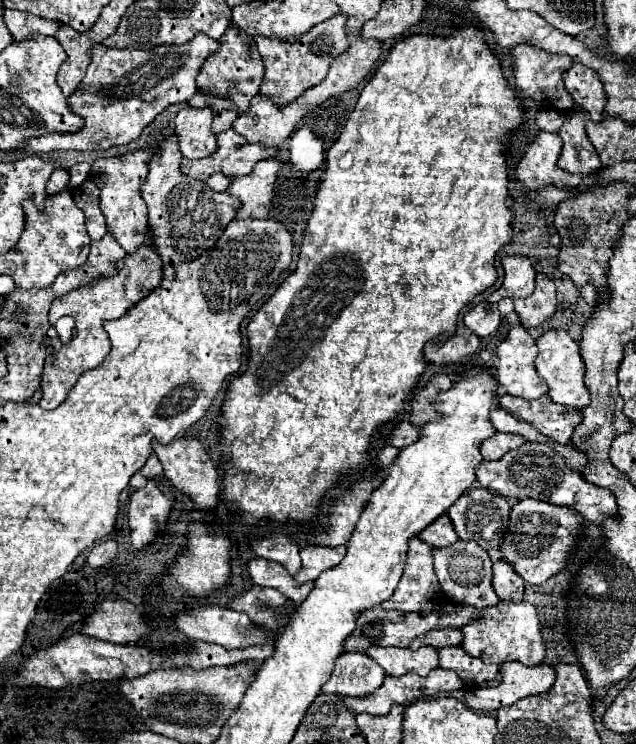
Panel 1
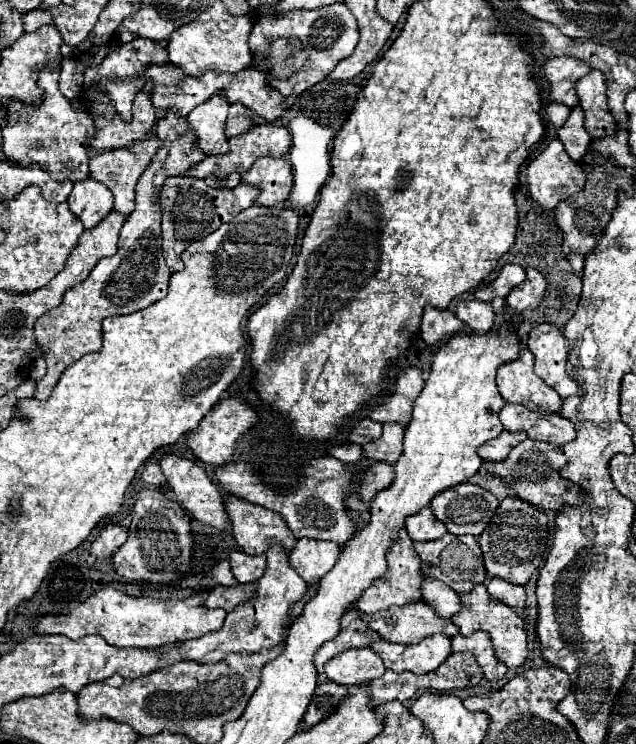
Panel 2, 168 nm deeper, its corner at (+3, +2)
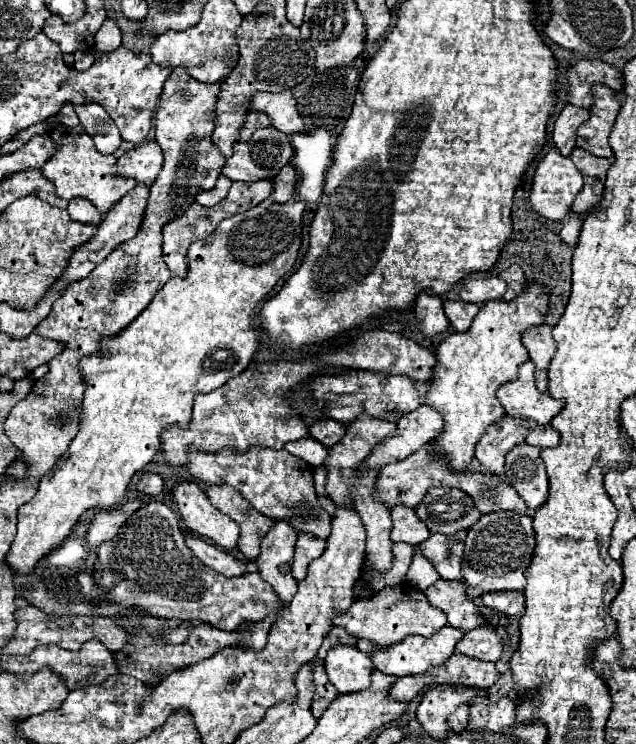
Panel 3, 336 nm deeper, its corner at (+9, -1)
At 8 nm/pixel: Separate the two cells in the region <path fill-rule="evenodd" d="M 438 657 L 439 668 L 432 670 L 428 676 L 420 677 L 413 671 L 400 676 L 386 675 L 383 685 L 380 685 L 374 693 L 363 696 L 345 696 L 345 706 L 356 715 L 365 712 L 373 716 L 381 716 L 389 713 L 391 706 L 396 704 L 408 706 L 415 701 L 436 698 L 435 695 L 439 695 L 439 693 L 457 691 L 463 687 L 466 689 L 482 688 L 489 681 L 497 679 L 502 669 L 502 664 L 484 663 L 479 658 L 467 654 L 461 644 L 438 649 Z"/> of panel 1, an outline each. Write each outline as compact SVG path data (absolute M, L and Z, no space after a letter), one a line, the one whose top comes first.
M456 645L438 649L439 668L455 671L466 689L482 688L500 676L502 664L484 663Z
M438 668L432 670L426 677L420 677L419 674L410 671L400 676L386 675L383 685L380 685L374 693L363 696L345 696L344 703L348 710L353 711L356 715L365 712L373 716L381 716L389 713L391 706L396 704L408 706L415 703L415 701L436 698L435 695L439 695L439 693L457 691L463 687L463 680L457 676L455 671L450 671L450 669Z

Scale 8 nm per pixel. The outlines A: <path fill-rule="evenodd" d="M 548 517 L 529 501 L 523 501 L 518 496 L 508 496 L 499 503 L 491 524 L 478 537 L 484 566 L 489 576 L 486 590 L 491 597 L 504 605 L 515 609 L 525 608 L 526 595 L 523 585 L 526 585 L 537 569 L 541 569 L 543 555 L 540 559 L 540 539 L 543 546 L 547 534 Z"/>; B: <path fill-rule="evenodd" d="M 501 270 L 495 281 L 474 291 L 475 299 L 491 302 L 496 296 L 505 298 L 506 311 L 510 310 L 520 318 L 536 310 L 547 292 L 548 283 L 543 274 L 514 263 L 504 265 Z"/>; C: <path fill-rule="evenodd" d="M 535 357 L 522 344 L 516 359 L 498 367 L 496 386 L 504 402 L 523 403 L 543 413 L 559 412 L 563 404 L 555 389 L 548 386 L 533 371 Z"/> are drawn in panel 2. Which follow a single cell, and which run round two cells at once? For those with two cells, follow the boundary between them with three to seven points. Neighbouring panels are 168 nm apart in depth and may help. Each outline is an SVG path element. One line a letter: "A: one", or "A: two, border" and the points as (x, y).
A: two, border (489, 578), (501, 576), (510, 582), (522, 586)
B: two, border (525, 268), (525, 279), (504, 297)
C: one

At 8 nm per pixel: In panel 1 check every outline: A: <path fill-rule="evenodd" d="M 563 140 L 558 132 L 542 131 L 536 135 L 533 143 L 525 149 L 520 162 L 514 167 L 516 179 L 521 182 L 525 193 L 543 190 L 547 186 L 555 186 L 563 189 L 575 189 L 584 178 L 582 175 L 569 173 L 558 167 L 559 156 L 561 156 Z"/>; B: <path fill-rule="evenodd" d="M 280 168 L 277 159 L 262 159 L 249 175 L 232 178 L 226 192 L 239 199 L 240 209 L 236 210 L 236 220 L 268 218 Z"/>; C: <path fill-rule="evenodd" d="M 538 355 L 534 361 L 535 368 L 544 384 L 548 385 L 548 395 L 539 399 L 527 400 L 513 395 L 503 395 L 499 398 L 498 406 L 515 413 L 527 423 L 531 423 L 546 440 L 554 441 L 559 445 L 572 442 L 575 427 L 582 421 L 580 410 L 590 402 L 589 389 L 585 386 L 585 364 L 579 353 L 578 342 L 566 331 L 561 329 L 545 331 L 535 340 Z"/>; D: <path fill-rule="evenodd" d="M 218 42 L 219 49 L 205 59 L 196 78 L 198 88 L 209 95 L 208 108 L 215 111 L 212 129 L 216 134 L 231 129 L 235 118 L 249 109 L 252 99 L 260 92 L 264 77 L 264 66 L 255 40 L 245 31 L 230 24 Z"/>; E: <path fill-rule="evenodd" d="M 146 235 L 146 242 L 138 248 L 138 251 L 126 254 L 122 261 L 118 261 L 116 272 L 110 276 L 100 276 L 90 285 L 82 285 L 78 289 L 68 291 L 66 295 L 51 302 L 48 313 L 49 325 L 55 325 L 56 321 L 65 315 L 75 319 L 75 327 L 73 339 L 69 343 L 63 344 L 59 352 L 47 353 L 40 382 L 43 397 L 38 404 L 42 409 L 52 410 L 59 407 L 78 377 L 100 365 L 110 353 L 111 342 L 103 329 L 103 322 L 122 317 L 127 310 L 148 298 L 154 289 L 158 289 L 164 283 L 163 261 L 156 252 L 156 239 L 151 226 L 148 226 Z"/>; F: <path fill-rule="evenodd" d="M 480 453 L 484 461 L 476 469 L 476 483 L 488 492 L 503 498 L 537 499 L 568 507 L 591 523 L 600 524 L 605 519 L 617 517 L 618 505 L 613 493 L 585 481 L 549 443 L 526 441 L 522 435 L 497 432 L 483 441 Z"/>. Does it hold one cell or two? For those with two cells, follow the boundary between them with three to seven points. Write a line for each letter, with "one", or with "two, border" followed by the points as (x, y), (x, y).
A: one
B: one
C: two, border (547, 396), (559, 404), (579, 410)
D: two, border (209, 96), (226, 98), (234, 104), (235, 109), (239, 113)
E: one
F: two, border (526, 442), (514, 449), (508, 450), (498, 459), (484, 460)

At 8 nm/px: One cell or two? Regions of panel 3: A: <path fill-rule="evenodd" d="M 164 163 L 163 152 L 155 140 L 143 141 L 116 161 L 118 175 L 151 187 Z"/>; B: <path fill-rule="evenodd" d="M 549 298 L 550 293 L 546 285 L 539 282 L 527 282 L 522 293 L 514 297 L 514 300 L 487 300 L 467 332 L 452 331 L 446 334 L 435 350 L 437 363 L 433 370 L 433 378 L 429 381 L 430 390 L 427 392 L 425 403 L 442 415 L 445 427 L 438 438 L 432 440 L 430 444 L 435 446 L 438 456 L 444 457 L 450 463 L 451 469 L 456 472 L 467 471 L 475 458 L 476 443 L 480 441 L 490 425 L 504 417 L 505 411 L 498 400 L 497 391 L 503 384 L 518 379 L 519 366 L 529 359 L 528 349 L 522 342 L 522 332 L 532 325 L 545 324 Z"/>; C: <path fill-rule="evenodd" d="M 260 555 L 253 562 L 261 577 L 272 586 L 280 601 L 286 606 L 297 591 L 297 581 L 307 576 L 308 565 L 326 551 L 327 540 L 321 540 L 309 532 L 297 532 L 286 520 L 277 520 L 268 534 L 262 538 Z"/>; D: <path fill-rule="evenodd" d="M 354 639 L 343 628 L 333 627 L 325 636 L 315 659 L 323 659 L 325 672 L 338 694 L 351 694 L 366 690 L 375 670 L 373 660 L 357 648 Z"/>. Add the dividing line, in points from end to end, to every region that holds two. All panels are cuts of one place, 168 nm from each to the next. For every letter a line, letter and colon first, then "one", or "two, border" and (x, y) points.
A: one
B: one
C: two, border (298, 532), (290, 563), (291, 575), (297, 580)
D: two, border (356, 646), (338, 644), (332, 647), (325, 654), (324, 658)

